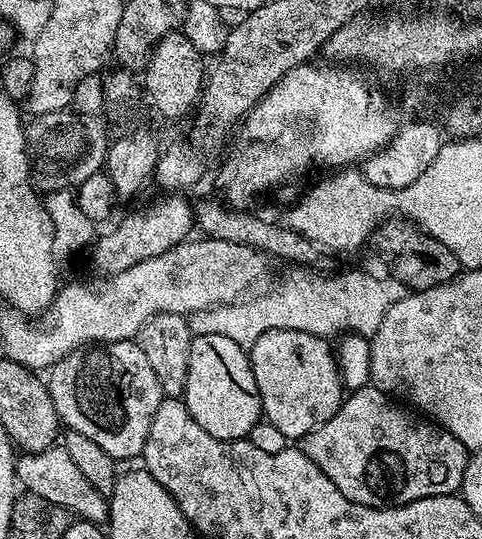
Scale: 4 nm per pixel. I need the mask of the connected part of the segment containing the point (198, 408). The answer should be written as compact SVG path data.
M194 334L191 357L187 363L187 385L183 396L191 417L211 437L244 439L252 436L253 426L262 418L261 398L255 385L255 373L249 364L249 352L231 337Z

